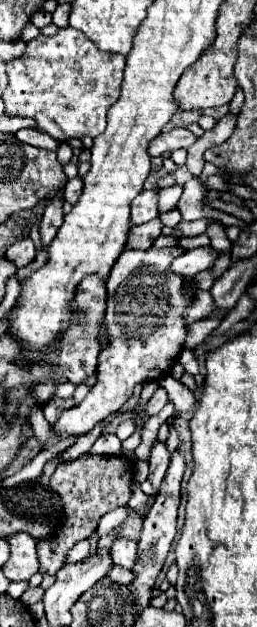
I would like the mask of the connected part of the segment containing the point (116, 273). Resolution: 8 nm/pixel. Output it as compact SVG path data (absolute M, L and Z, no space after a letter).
M164 247L164 249L146 249L146 251L124 249L124 253L120 253L106 283L108 309L106 309L104 325L106 325L106 333L110 333L110 345L106 345L106 349L100 351L98 367L96 367L96 383L86 395L86 399L80 405L64 411L54 423L54 429L60 435L84 435L92 431L98 421L116 413L132 397L132 391L138 383L158 381L170 375L172 365L176 363L178 355L184 349L182 345L182 341L186 339L184 311L192 305L192 297L184 293L184 285L188 281L178 277L176 273L170 273L170 261L174 261L174 257L180 257L182 253L184 253L182 247Z

